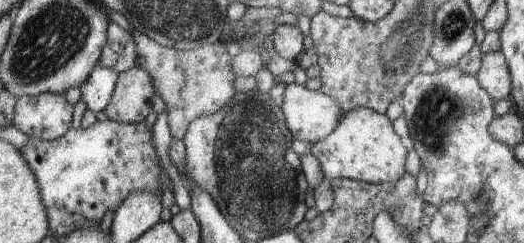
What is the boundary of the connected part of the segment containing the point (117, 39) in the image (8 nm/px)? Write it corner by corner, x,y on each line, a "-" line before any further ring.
116,23
108,25
108,44
103,49
99,64
123,73
136,65
137,50
131,31
126,31

